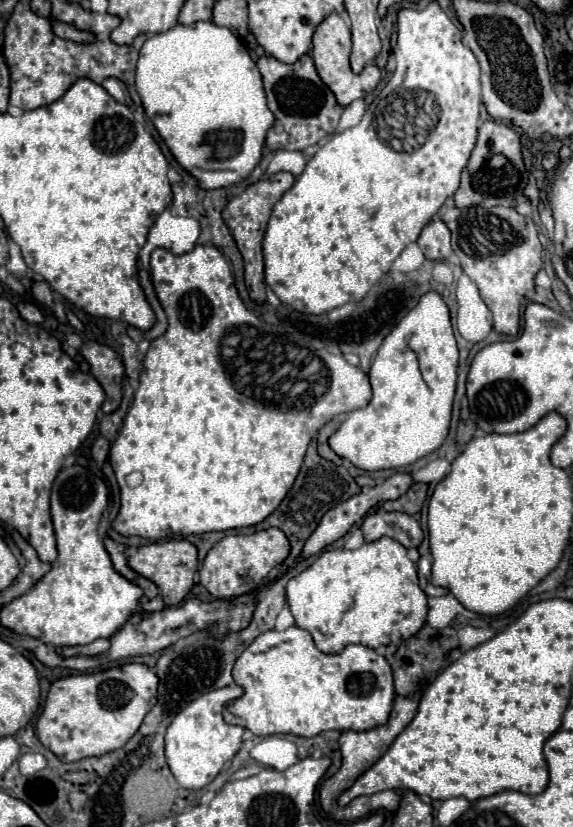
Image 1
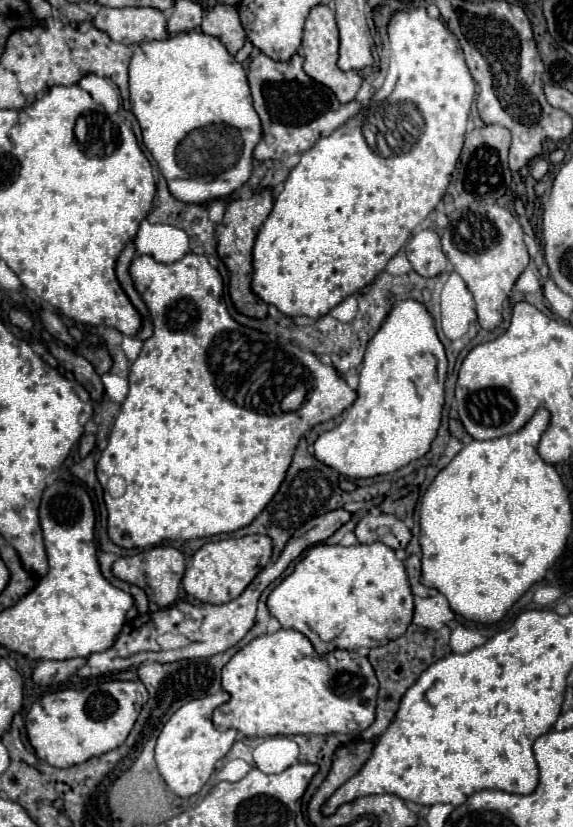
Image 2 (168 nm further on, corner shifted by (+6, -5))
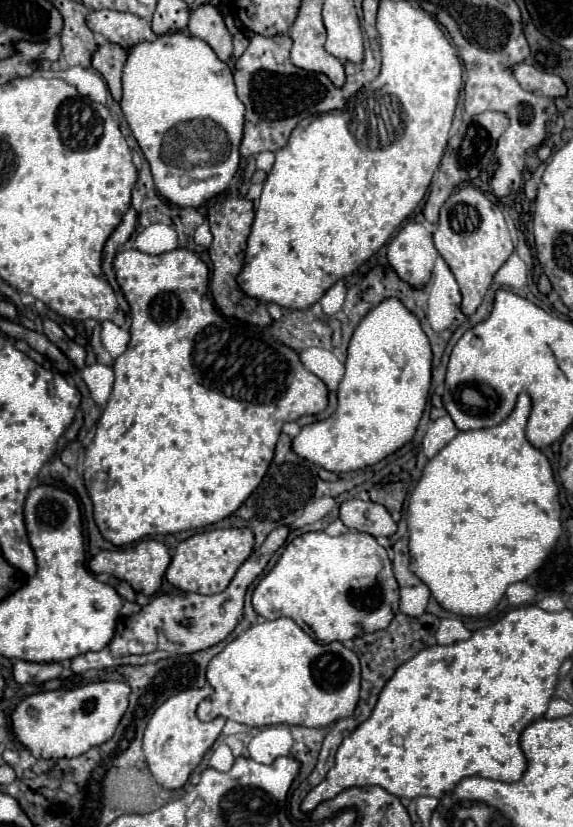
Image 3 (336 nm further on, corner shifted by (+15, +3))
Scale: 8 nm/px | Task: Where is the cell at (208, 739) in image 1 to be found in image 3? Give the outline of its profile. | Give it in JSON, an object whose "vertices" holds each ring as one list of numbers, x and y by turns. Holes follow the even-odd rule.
{"vertices":[[207,684,203,688,193,688,179,692,171,696,167,702,163,702,157,712,151,716,147,728,145,728,145,738,143,738,143,752,147,758,147,766,153,774,153,778,163,786,163,788,181,788,193,768,201,762,205,752,213,746,213,742,219,738,225,718,215,718,211,722,201,722,195,714,197,704,211,696,213,688]]}

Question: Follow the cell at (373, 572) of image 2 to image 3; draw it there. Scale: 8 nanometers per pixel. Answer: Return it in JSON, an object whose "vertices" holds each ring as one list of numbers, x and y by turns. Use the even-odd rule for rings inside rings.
{"vertices":[[307,532,287,544,275,568,257,584,253,592,253,608,267,620,277,620,281,616,291,618,297,626,301,626,307,634,313,634,323,644,333,640,345,642,389,626,399,608,399,584,393,578,387,550,379,546,373,536,363,532,345,532,339,536]]}

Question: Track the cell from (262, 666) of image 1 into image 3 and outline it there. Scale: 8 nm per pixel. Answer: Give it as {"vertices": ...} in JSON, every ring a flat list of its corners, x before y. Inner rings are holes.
{"vertices":[[277,618,251,626,247,632,231,640,207,668,207,680,213,686,213,694,199,704,197,716,203,722,223,716,245,726,273,726,273,724,297,724,307,728,327,728,329,724,353,716,359,702,361,666,353,650,341,642,321,644,303,632,293,620]]}

